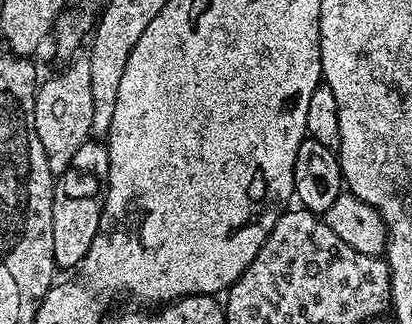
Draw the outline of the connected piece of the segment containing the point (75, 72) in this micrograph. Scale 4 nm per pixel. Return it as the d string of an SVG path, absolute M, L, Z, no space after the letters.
M75 57L68 63L71 64L64 71L49 76L44 83L42 80L35 92L37 137L41 137L41 149L45 149L45 161L49 161L49 169L57 177L69 165L69 161L73 161L73 153L77 153L77 149L81 149L81 145L92 138L93 88L89 61L86 57Z

